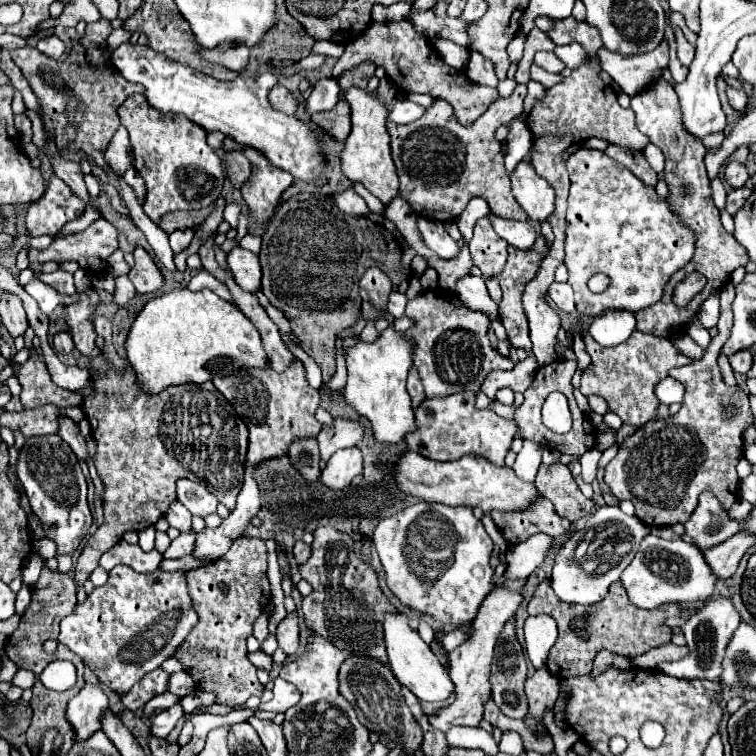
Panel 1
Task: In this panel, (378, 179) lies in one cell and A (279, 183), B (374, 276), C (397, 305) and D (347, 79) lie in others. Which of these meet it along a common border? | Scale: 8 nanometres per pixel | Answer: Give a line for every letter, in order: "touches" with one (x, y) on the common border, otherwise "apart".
A: apart
B: apart
C: apart
D: touches (352, 86)

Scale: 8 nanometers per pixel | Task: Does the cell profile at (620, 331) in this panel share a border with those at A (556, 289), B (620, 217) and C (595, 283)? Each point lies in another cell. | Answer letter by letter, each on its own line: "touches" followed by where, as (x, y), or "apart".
A: apart
B: touches (616, 310)
C: apart

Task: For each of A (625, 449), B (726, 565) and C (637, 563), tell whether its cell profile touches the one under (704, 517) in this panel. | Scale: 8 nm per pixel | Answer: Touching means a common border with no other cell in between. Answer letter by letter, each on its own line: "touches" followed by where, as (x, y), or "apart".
A: touches (698, 502)
B: touches (720, 542)
C: touches (695, 545)

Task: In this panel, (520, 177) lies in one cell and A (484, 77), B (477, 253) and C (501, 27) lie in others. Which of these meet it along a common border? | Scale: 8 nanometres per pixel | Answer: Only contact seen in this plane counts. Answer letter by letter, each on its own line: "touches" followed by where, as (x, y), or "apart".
A: apart
B: apart
C: apart

